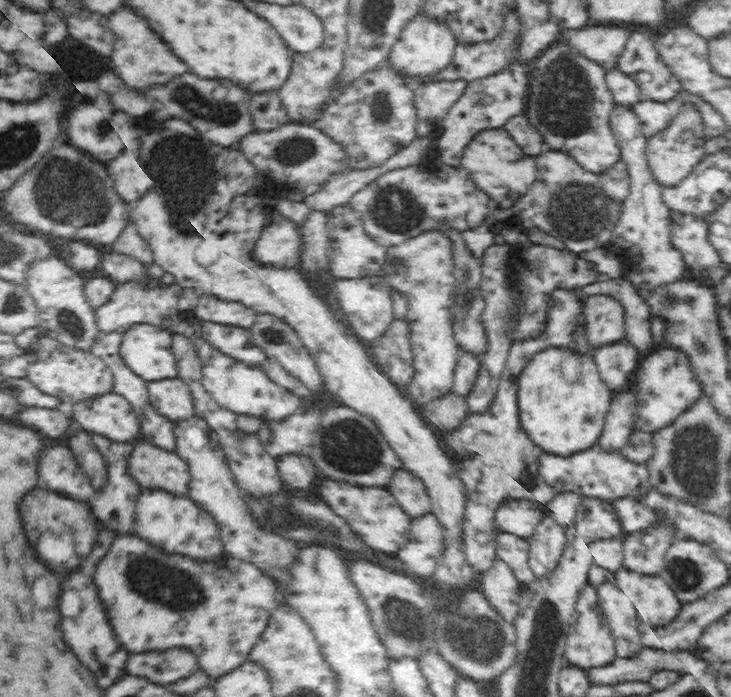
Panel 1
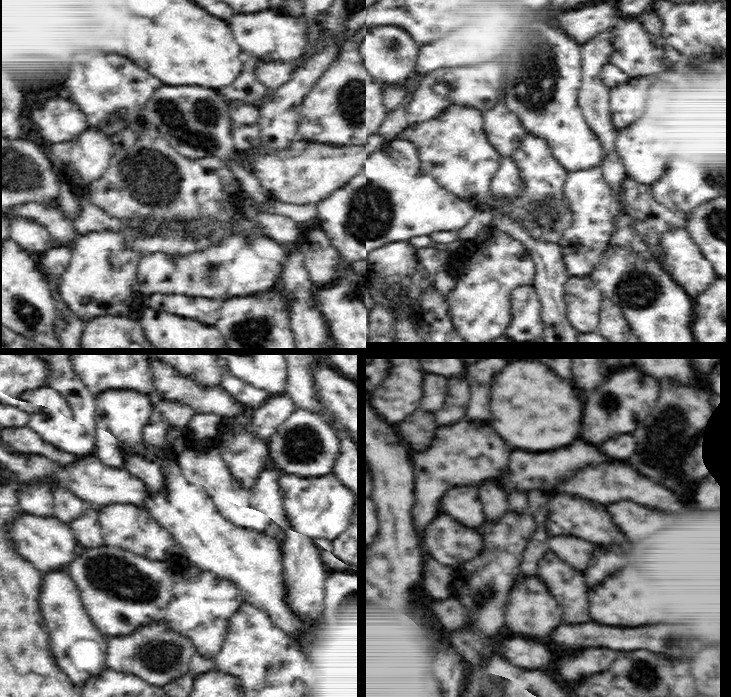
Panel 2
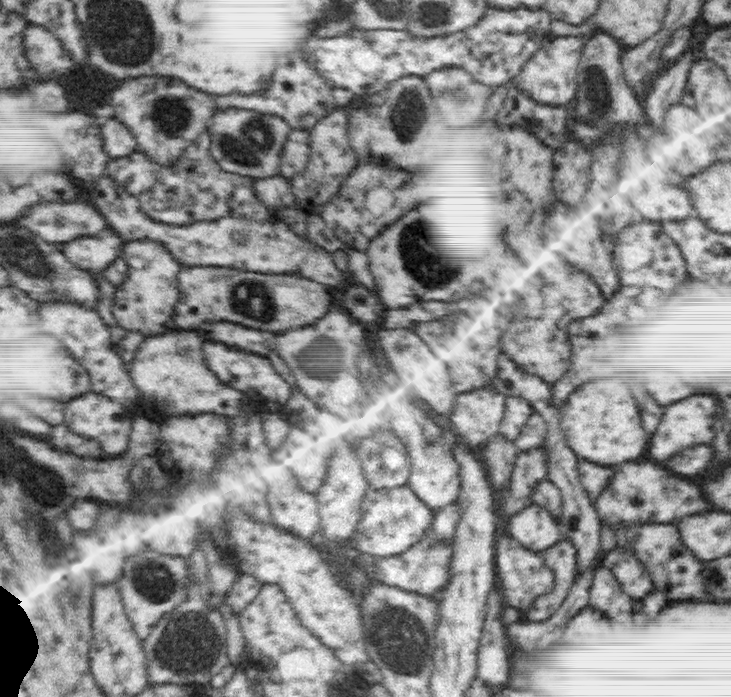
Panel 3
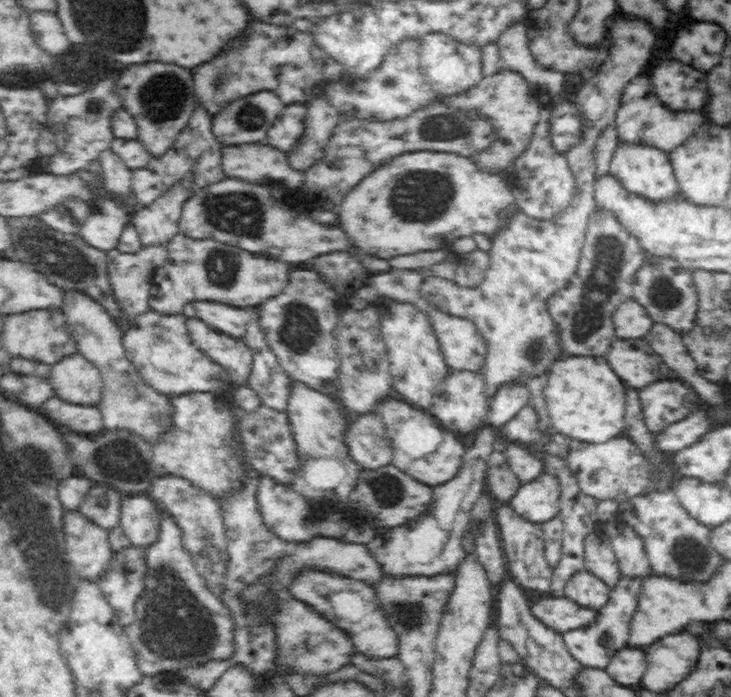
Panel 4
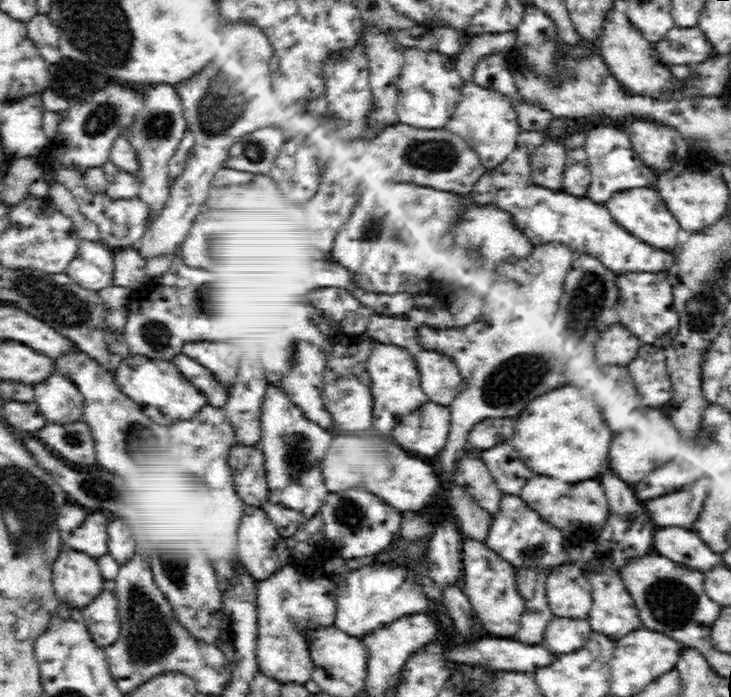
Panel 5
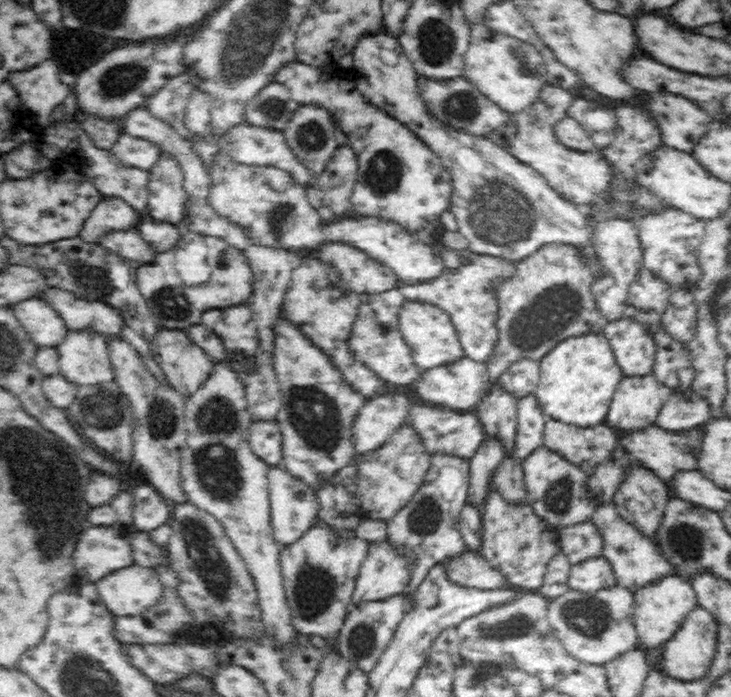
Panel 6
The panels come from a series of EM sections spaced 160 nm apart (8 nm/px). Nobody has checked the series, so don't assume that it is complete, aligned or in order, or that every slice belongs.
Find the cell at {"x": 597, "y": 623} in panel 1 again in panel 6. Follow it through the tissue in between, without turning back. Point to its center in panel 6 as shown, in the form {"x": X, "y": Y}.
{"x": 593, "y": 575}

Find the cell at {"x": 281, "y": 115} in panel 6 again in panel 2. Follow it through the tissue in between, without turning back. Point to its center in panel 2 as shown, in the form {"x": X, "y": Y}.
{"x": 197, "y": 120}

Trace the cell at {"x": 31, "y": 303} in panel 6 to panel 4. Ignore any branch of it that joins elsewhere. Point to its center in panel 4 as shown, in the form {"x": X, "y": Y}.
{"x": 39, "y": 334}

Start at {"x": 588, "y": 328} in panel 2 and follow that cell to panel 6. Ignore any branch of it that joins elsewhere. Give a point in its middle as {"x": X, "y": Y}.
{"x": 648, "y": 291}

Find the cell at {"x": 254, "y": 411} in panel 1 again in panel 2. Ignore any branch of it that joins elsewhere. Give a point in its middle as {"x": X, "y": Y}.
{"x": 171, "y": 385}

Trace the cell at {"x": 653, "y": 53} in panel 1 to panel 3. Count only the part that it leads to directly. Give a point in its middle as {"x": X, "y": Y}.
{"x": 708, "y": 89}

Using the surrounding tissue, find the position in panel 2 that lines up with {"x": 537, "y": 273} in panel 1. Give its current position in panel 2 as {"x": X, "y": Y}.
{"x": 500, "y": 277}

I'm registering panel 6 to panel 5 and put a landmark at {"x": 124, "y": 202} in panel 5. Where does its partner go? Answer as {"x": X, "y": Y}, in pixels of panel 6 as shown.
{"x": 135, "y": 172}

